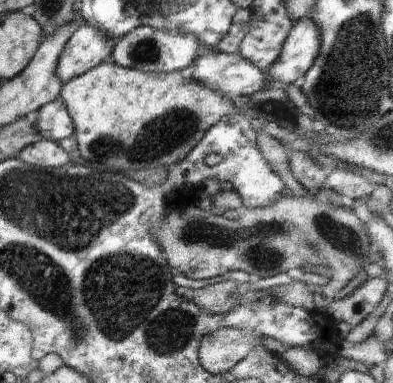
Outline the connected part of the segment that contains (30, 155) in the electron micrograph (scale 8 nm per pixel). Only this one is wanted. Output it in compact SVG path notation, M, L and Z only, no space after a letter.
M39 138L21 150L18 159L38 168L59 167L70 162L70 155L59 143Z

